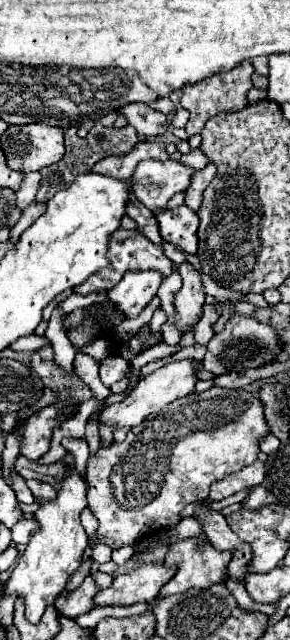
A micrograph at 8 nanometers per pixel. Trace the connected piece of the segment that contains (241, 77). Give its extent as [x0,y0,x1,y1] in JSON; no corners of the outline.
[180,62,254,136]

